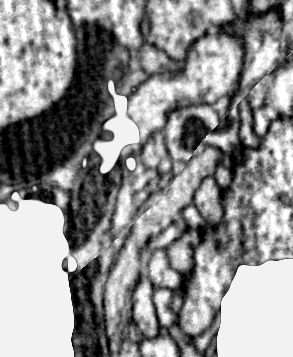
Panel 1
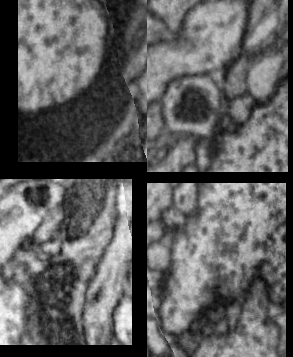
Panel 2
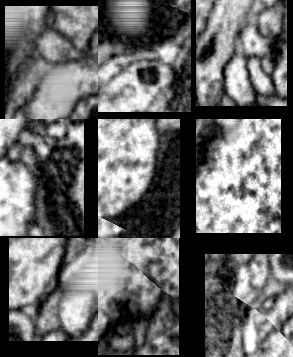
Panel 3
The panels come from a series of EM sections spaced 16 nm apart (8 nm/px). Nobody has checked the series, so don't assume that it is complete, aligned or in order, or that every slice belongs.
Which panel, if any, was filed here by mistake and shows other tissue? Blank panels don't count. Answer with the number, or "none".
none

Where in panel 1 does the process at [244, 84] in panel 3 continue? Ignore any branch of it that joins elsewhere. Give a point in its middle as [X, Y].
[145, 315]

